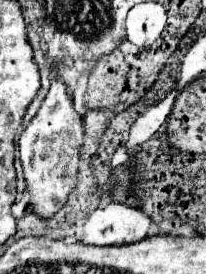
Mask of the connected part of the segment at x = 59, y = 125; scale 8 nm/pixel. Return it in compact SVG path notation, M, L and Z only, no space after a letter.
M55 69L51 75L53 83L41 109L19 137L19 159L29 189L29 205L41 219L51 219L59 209L63 209L67 197L77 187L79 151L83 147L83 119L75 113L73 101L69 99L61 79L57 79Z

